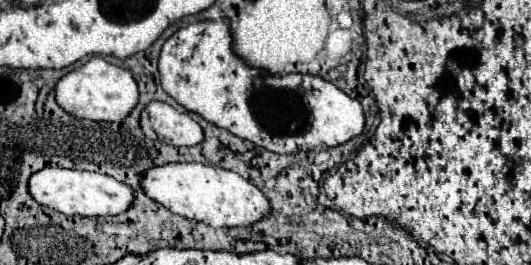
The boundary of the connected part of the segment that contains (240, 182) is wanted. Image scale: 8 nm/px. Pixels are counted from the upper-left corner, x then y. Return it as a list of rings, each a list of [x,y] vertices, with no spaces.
[[[169,163],[153,167],[143,177],[143,189],[151,199],[173,213],[211,227],[247,227],[261,221],[271,207],[263,191],[251,181],[233,171],[201,163]]]

